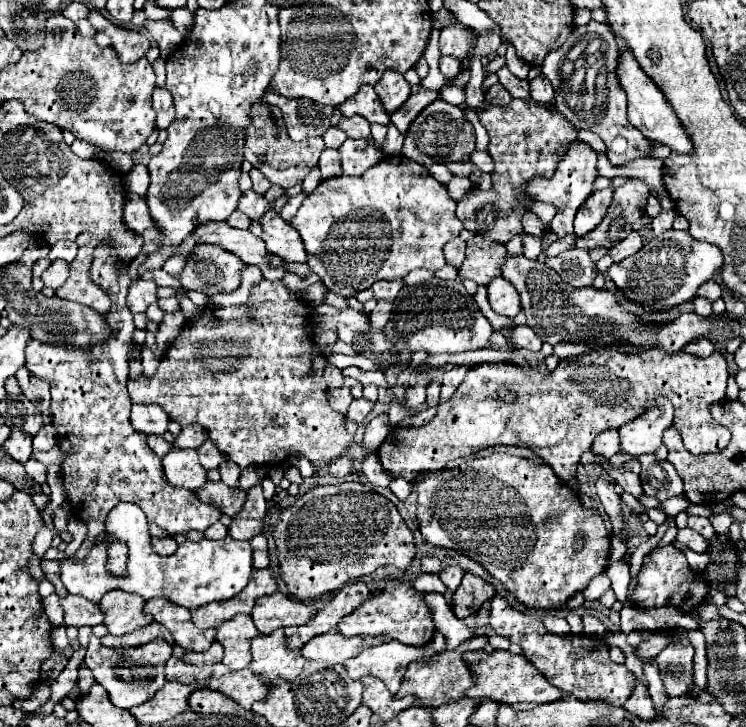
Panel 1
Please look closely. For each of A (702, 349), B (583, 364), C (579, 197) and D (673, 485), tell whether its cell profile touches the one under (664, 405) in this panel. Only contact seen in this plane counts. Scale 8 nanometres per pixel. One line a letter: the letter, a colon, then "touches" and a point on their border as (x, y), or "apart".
A: apart
B: touches (650, 404)
C: apart
D: touches (645, 453)

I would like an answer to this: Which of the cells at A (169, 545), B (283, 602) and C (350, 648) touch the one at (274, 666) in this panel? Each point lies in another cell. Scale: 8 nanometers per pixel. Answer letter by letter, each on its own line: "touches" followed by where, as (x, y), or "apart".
A: apart
B: touches (271, 632)
C: touches (301, 656)

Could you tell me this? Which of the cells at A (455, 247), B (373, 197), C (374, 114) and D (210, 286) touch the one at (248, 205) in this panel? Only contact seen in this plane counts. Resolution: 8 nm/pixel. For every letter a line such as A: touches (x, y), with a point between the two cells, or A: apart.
A: apart
B: apart
C: apart
D: apart

